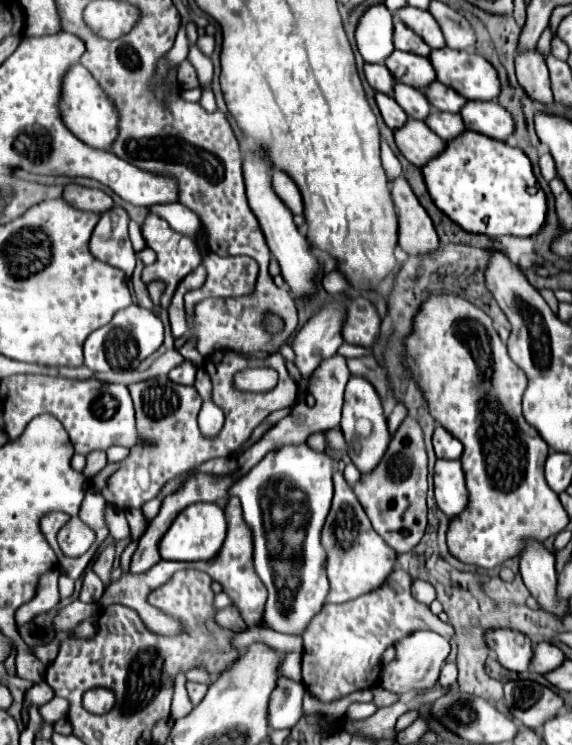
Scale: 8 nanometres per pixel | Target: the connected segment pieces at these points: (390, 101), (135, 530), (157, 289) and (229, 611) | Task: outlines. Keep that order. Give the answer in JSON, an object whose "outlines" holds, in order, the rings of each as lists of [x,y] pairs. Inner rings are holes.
{"outlines":[[[[380,92],[380,94],[376,94],[376,104],[378,104],[380,114],[382,114],[382,118],[384,118],[384,122],[386,122],[388,128],[396,130],[396,128],[404,126],[404,122],[408,120],[408,116],[404,114],[404,110],[396,104],[396,100],[392,96],[384,96]]],[[[130,508],[130,510],[126,510],[126,520],[130,524],[130,532],[132,532],[130,536],[132,538],[140,538],[142,532],[146,530],[146,520],[144,520],[142,512],[136,510],[136,508]]],[[[154,280],[152,284],[148,284],[148,294],[150,294],[150,300],[154,304],[154,310],[160,312],[160,296],[164,294],[164,286]]],[[[228,606],[228,608],[220,610],[220,612],[214,616],[214,620],[216,620],[222,628],[228,628],[228,630],[234,630],[234,632],[240,632],[240,630],[246,628],[244,620],[238,616],[238,610],[236,610],[234,606]]]]}

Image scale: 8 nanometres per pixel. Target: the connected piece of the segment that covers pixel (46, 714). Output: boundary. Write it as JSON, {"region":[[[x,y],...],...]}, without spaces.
{"region":[[[52,698],[48,704],[40,706],[40,716],[48,724],[56,724],[68,714],[68,702],[64,698]]]}

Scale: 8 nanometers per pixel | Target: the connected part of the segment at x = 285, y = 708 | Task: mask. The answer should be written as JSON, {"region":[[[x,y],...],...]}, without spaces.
{"region":[[[280,676],[270,698],[270,728],[292,728],[302,718],[304,686]]]}

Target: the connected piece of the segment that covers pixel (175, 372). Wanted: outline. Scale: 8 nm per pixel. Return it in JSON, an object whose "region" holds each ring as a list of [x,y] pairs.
{"region":[[[184,360],[184,362],[180,364],[180,366],[172,368],[168,376],[170,376],[170,380],[172,380],[172,382],[176,382],[176,384],[186,384],[186,386],[190,386],[190,384],[194,384],[194,376],[196,376],[196,366],[194,366],[192,362]]]}

